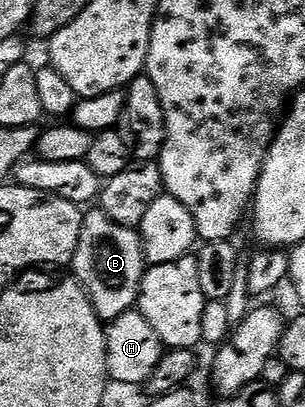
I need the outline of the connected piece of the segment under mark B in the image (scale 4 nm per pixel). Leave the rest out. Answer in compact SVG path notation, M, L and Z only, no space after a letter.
M91 210L84 214L81 237L70 266L75 267L74 278L87 292L99 318L110 321L138 304L143 272L149 264L143 255L143 243L136 228L117 225L117 221L113 221L105 212Z

